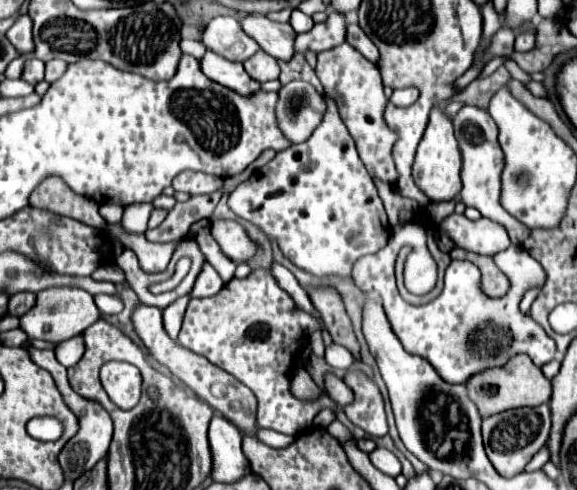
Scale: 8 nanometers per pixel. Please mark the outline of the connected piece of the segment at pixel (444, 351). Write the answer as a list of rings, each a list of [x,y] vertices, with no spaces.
[[[415,222],[397,224],[391,230],[391,238],[383,250],[359,258],[353,266],[355,284],[359,284],[367,294],[379,292],[391,328],[407,352],[425,358],[439,372],[439,376],[451,384],[465,384],[471,376],[483,370],[501,368],[517,354],[527,354],[535,362],[535,366],[543,366],[555,358],[555,342],[535,320],[521,314],[519,310],[523,292],[533,286],[543,286],[543,268],[525,248],[509,246],[495,256],[499,270],[509,278],[511,284],[505,296],[485,296],[481,292],[481,273],[478,267],[469,261],[452,260],[445,270],[443,292],[427,304],[413,306],[399,296],[393,272],[395,248],[407,244],[411,232],[425,230]]]

